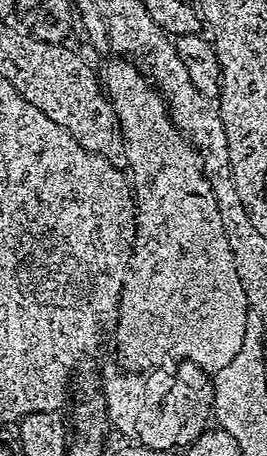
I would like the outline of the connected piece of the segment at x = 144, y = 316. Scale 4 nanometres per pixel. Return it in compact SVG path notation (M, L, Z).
M111 62L115 63L108 65L107 72L102 72L101 83L123 127L127 155L131 157L129 182L135 196L135 249L119 298L119 317L113 328L119 342L118 358L131 369L147 369L162 364L162 359L175 359L192 363L208 373L220 371L241 353L249 308L241 277L237 277L233 249L229 249L229 237L221 225L217 197L213 197L195 148L175 128L162 94L139 76L140 68L134 62Z

